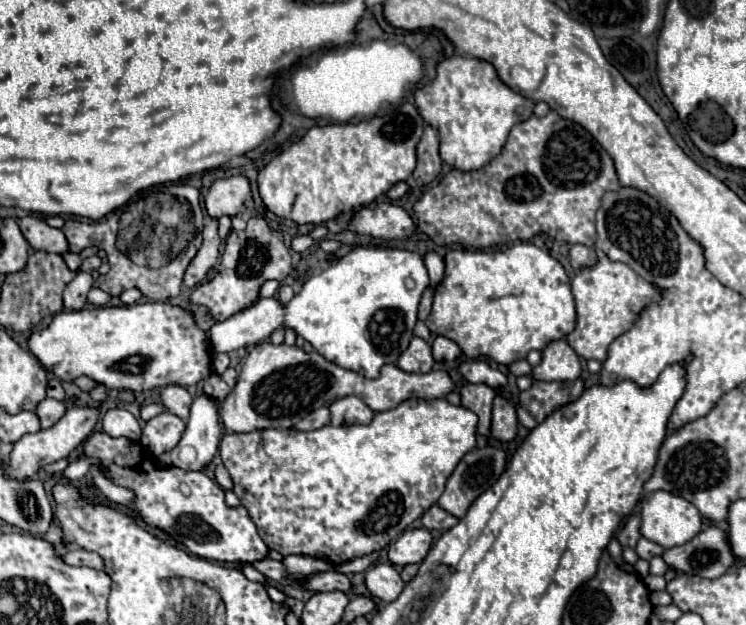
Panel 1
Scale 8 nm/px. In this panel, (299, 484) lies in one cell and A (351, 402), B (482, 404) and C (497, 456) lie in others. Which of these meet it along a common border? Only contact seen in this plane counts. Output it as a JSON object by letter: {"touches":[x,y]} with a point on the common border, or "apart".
{"A":{"touches":[352,425]},"B":{"touches":[474,413]},"C":{"touches":[452,472]}}

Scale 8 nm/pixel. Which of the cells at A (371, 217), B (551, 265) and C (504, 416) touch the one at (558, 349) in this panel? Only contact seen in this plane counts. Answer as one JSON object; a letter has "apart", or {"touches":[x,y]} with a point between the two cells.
{"A":"apart","B":{"touches":[550,341]},"C":"apart"}

